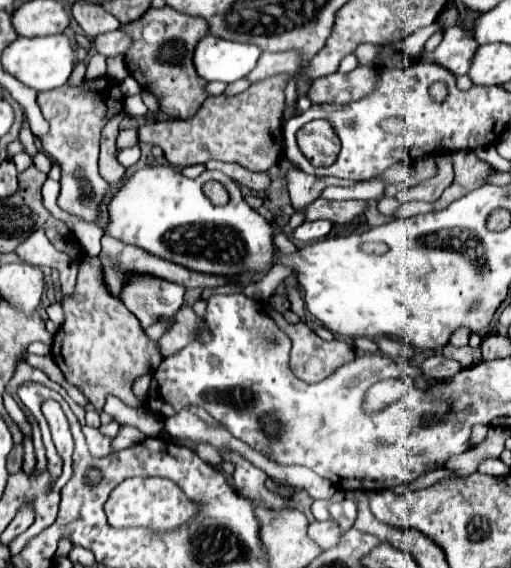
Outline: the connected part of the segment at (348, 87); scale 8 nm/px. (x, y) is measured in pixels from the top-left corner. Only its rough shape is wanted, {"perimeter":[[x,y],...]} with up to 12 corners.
{"perimeter":[[374,67],[332,73],[310,85],[312,103],[350,103],[376,83]]}

